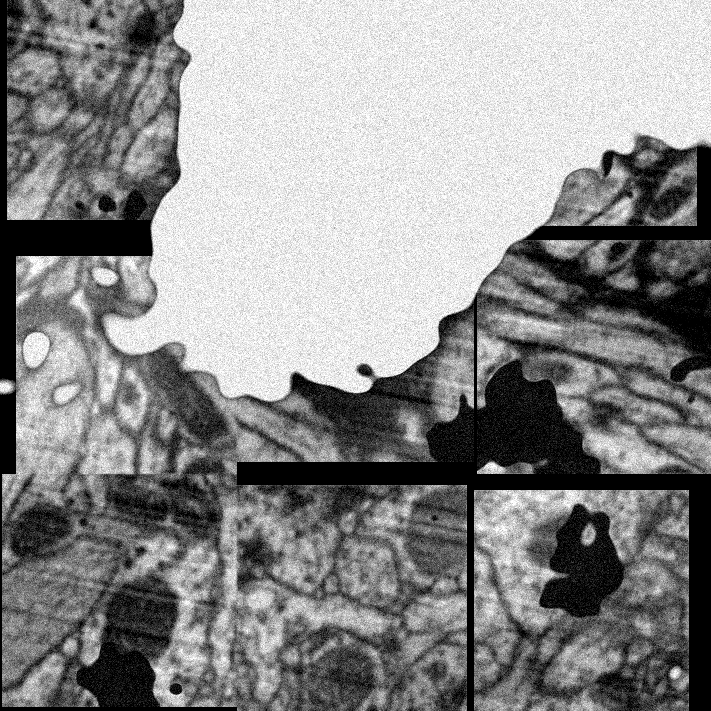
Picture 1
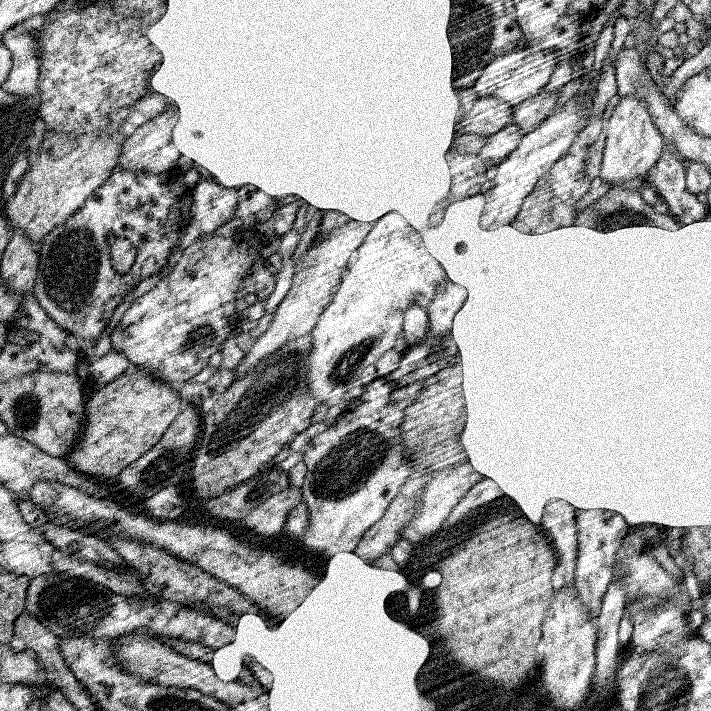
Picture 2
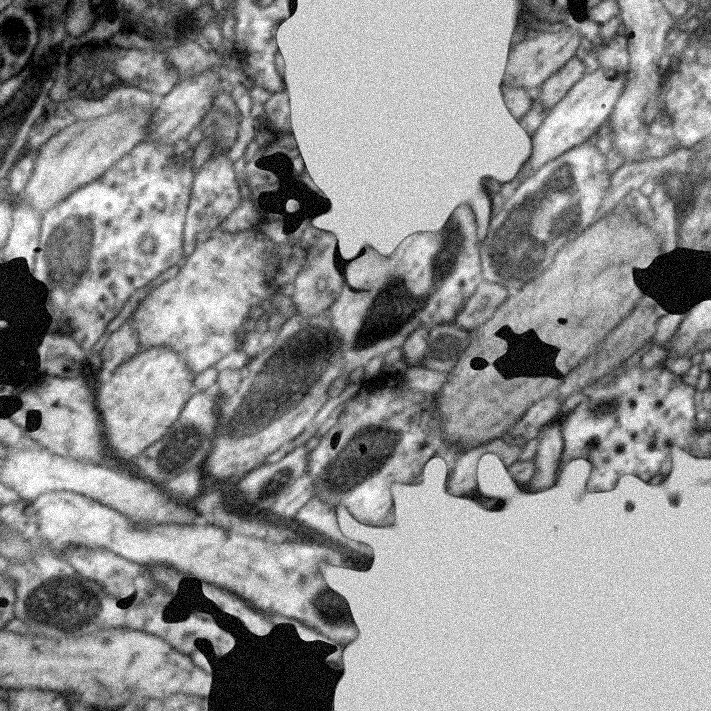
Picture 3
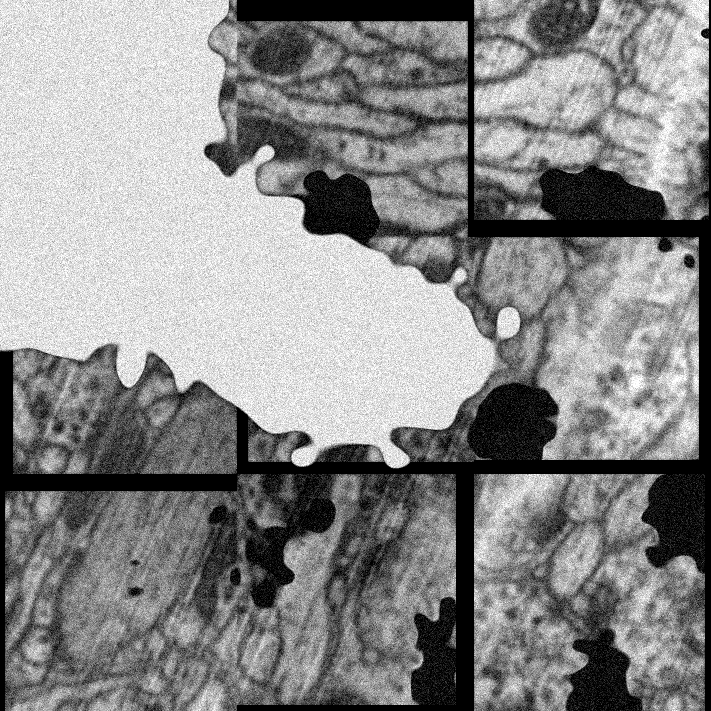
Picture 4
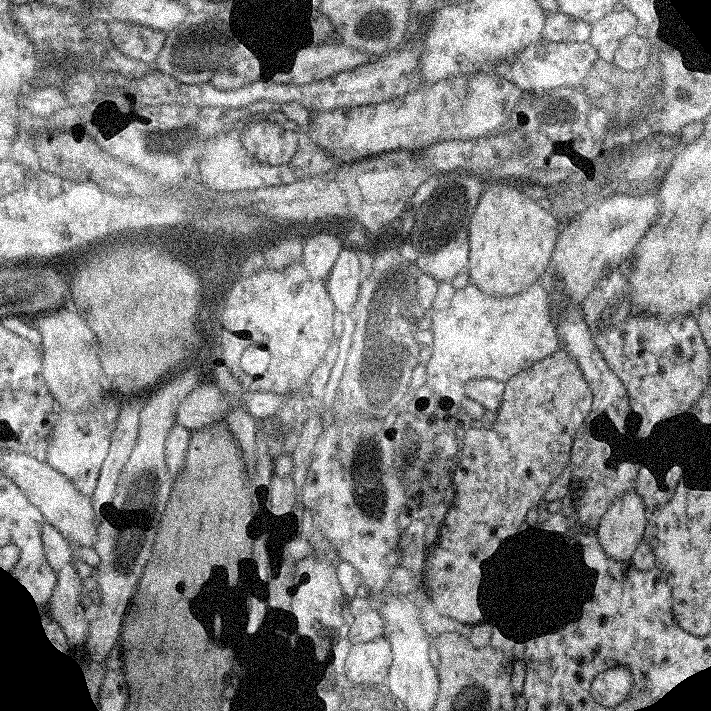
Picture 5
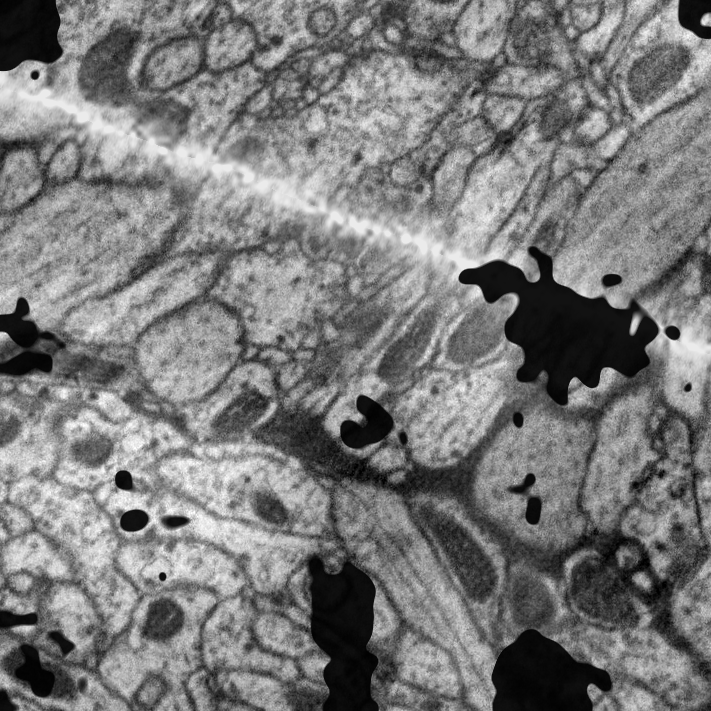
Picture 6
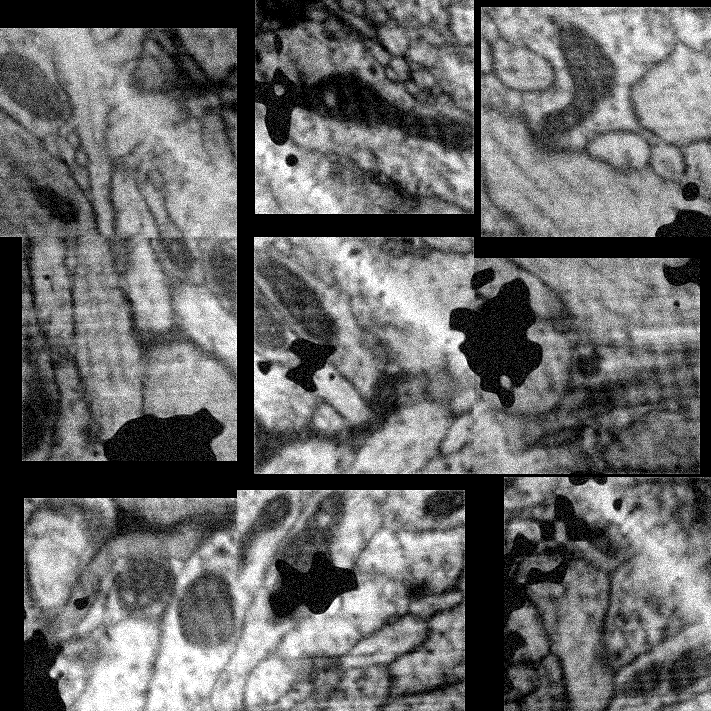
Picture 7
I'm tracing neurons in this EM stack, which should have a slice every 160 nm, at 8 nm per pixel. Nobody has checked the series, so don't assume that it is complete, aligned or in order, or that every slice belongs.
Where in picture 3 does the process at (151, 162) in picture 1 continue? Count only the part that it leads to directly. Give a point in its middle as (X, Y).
(647, 23)

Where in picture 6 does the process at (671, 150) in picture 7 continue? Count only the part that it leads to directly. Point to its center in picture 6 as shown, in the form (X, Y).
(63, 166)

